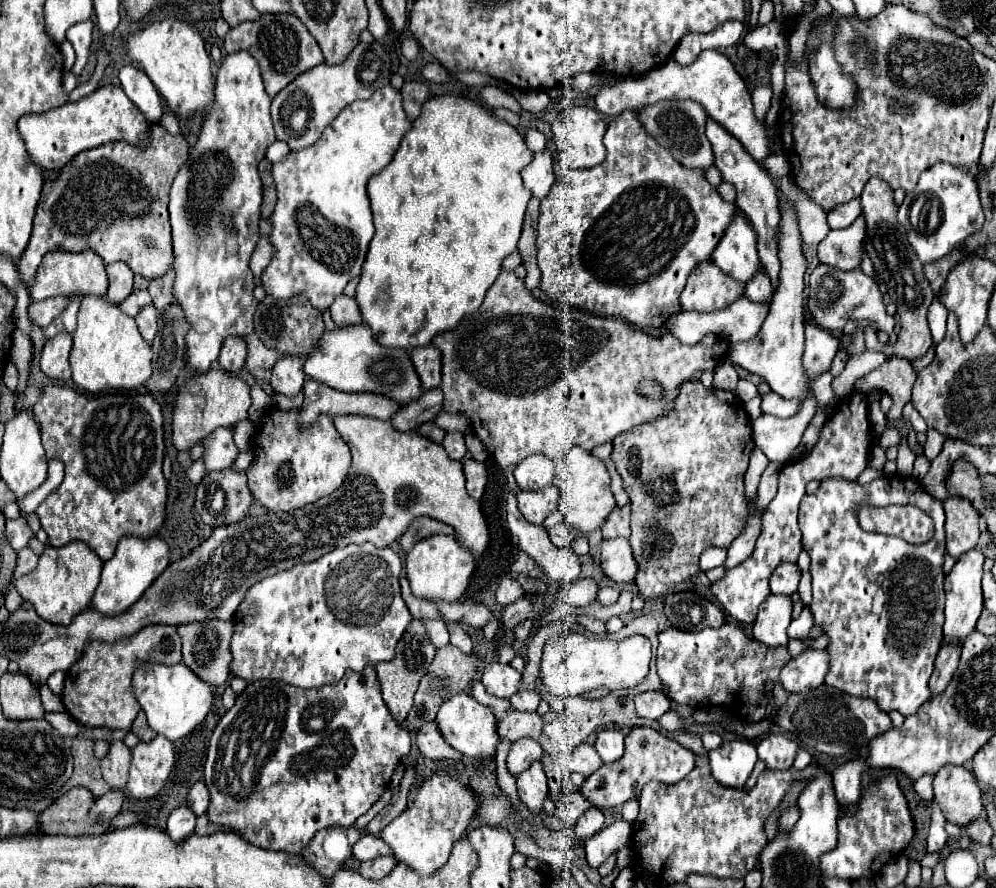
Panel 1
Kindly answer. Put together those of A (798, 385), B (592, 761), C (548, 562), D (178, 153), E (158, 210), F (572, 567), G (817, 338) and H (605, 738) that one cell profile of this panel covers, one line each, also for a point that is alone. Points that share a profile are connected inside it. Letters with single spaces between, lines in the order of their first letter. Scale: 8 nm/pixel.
A
B
C F
D E
G
H

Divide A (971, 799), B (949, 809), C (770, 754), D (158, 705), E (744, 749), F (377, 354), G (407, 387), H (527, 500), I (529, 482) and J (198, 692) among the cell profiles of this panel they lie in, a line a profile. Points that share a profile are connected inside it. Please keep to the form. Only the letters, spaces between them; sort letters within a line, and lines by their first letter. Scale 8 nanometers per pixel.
A B
C
D J
E
F G
H
I

